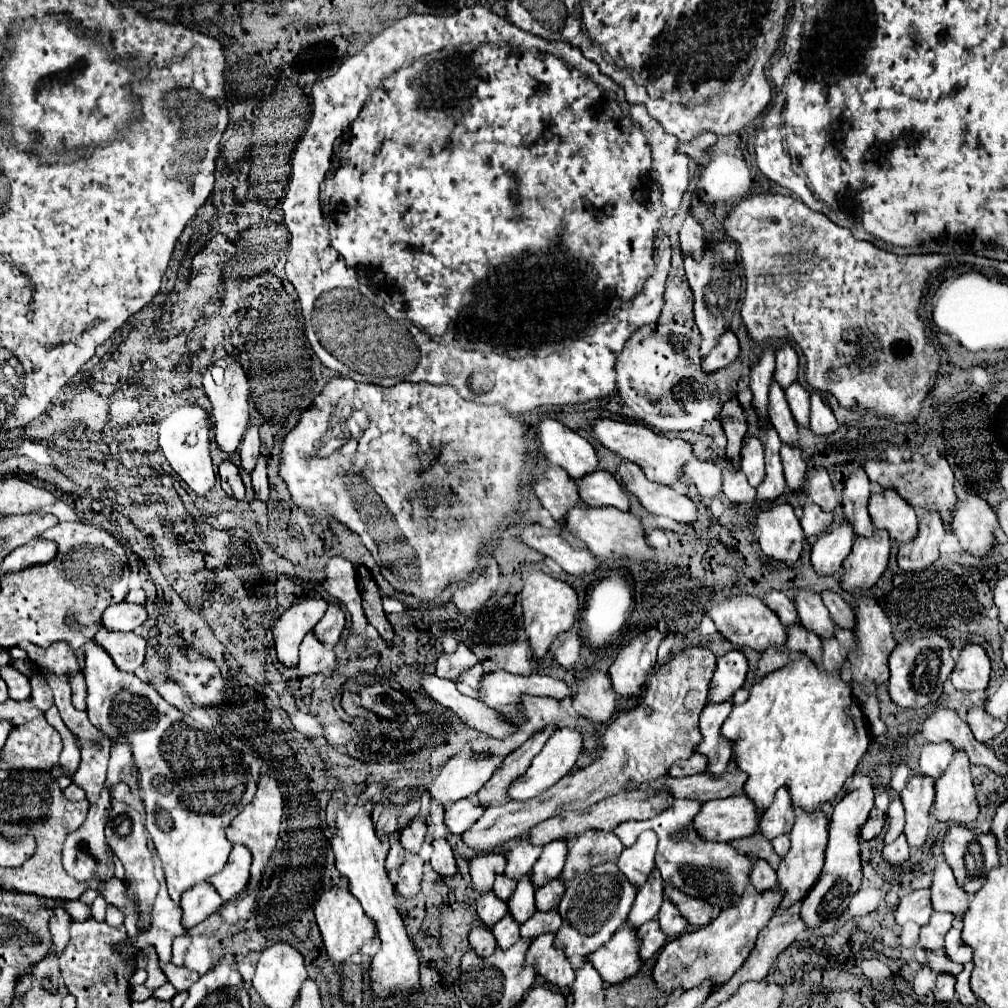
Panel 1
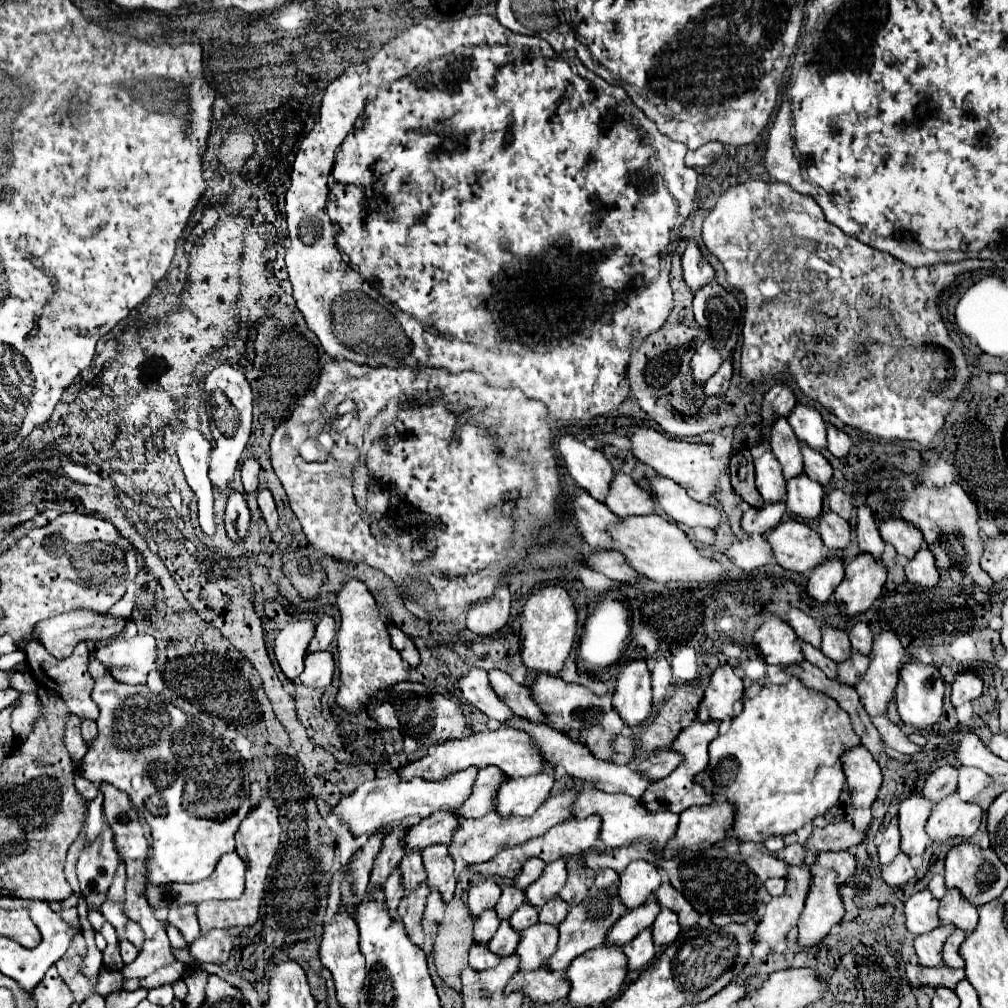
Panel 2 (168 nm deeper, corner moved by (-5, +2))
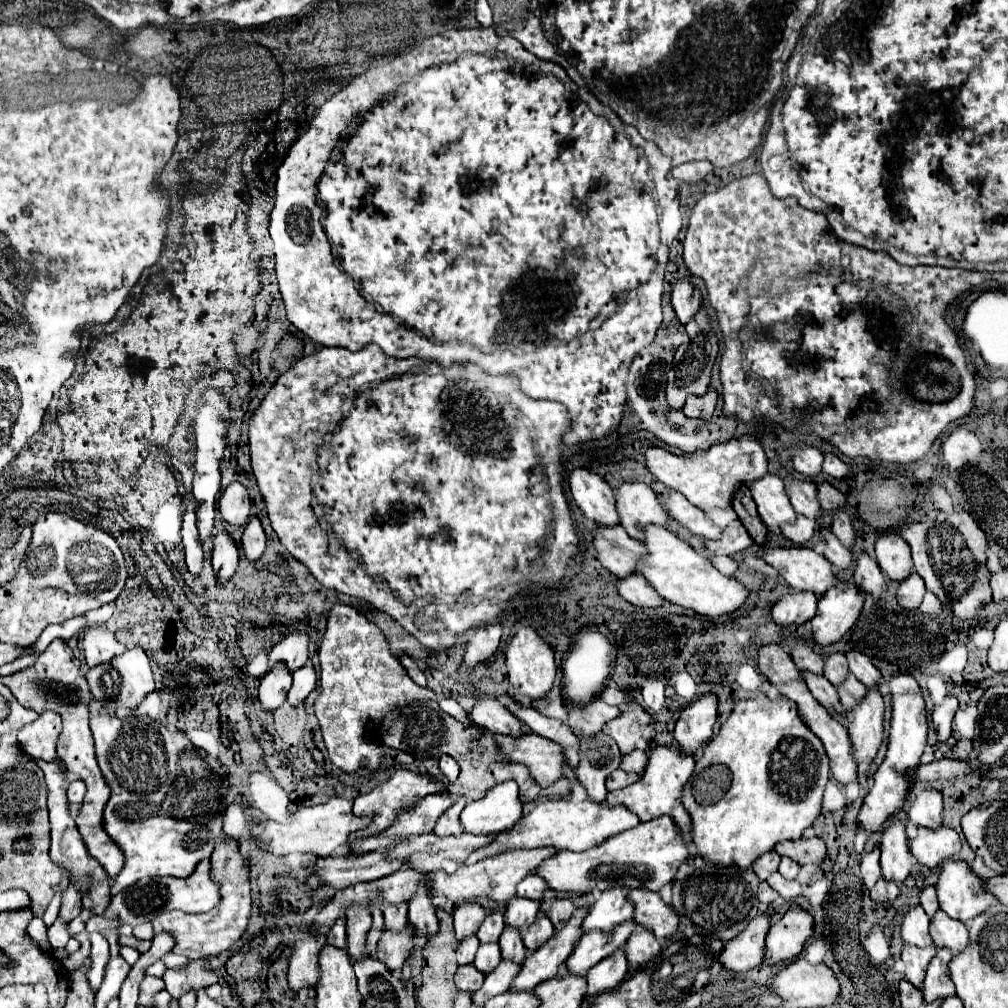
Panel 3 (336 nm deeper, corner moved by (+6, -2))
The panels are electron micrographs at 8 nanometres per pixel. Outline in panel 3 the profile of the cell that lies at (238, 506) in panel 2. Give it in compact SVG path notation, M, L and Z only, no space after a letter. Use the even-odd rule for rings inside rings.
M226 532L216 534L214 550L212 550L212 566L220 586L226 586L232 580L238 568L238 556L240 556L240 550L236 542Z

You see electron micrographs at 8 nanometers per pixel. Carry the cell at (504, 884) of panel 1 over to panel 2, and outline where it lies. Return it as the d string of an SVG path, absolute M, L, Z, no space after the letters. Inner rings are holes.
M505 886L501 898L499 898L497 906L495 906L497 916L499 916L501 920L507 920L509 914L513 914L523 902L525 902L525 892L523 892L523 890L519 890L519 888L515 888L515 886Z

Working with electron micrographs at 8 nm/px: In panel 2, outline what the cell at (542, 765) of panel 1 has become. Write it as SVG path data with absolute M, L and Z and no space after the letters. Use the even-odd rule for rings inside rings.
M543 764L539 774L527 778L509 778L499 788L497 812L503 816L533 816L537 808L549 798L551 788L555 784L557 764Z

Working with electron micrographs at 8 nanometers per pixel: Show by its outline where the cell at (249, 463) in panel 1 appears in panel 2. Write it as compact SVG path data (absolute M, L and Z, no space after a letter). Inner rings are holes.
M255 456L247 458L243 464L241 464L241 478L243 478L243 486L247 492L255 492L257 490L257 474L259 474L261 466L259 466L259 460Z

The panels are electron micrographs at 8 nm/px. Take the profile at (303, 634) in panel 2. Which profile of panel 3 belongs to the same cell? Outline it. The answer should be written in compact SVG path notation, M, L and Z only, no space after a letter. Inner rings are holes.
M276 666L276 670L268 672L258 686L258 700L264 710L272 712L286 702L286 692L290 690L292 678L284 666Z

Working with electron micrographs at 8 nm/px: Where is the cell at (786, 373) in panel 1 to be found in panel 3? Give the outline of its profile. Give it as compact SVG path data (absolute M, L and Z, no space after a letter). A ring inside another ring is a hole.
M744 436L740 440L716 444L702 456L698 456L698 454L676 456L664 448L648 448L644 456L646 456L648 470L660 482L664 482L668 488L684 494L688 498L688 502L692 502L694 506L698 506L704 512L712 510L712 508L730 508L734 490L740 484L754 482L768 472L768 460L766 460L766 454L756 436Z

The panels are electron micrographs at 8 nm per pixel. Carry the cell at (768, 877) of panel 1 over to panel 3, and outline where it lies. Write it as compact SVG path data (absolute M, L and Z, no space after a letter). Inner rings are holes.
M760 882L760 890L758 890L758 900L760 900L760 902L764 902L764 904L772 904L772 902L774 902L776 898L778 898L776 890L772 890L772 888L768 886L768 882Z

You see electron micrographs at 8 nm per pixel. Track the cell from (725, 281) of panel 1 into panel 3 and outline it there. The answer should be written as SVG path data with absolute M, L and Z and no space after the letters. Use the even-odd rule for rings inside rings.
M700 308L700 312L696 314L696 318L692 318L692 322L688 322L686 332L690 336L692 346L684 346L684 352L676 352L676 360L672 364L672 370L668 372L668 384L666 384L666 400L670 404L670 408L682 408L688 396L702 396L708 392L708 382L710 382L710 370L714 366L714 360L718 356L718 336L710 326L708 314L704 308Z

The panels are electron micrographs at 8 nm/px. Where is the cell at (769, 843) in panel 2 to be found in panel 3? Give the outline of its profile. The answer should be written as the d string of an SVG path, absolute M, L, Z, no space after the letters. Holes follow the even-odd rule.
M770 850L768 854L762 854L762 856L754 862L752 870L756 872L756 876L758 876L760 880L766 880L772 872L778 870L778 864L780 864L780 856L776 856L776 852Z

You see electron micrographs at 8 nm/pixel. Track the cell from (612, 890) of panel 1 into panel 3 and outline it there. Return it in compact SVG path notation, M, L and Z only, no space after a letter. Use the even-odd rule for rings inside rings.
M576 908L572 920L558 930L548 944L544 944L540 950L526 956L518 976L512 980L510 990L534 990L540 982L550 980L558 974L558 968L566 962L568 954L572 954L576 942L582 936L582 920L586 918L588 908Z

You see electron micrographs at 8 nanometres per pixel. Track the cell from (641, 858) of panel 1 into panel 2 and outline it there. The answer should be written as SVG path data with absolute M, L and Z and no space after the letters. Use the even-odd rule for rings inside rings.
M633 860L623 872L621 872L621 886L619 886L619 896L623 898L623 904L631 908L641 906L647 902L655 886L661 884L661 870L647 862L647 860Z

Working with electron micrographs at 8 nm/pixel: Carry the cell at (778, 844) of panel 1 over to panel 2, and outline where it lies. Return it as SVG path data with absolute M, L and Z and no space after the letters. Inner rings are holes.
M791 844L791 846L785 846L781 852L779 852L779 858L785 860L787 864L799 864L803 860L803 846L801 844Z

